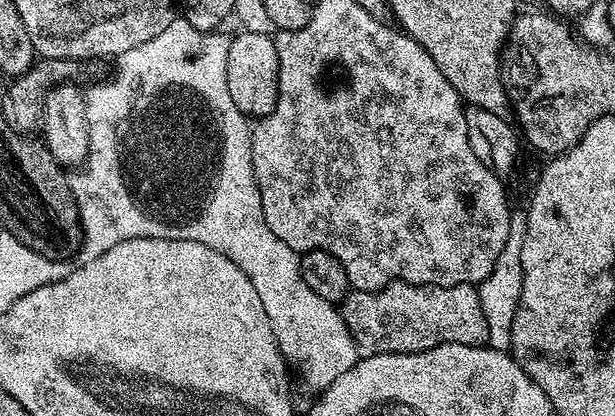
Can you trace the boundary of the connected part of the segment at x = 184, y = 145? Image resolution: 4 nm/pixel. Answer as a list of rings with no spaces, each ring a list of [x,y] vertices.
[[[176,17],[174,22],[165,28],[165,32],[160,32],[158,36],[153,36],[153,40],[145,40],[145,44],[137,44],[137,48],[129,48],[129,52],[118,55],[115,66],[116,74],[112,82],[107,82],[104,86],[86,87],[85,97],[85,116],[89,124],[89,153],[85,168],[79,168],[70,175],[71,191],[75,197],[75,203],[79,209],[79,219],[83,225],[83,241],[81,243],[81,254],[84,259],[99,258],[109,248],[117,248],[125,240],[134,238],[164,238],[165,240],[193,240],[197,244],[205,244],[205,248],[213,248],[213,252],[221,252],[245,276],[249,276],[253,288],[257,288],[257,296],[261,296],[261,305],[265,307],[265,316],[275,333],[275,344],[279,348],[279,353],[285,359],[286,365],[292,371],[299,373],[299,378],[311,390],[322,392],[330,388],[333,380],[337,376],[349,372],[353,364],[359,361],[361,355],[355,346],[353,336],[345,324],[340,307],[329,300],[321,300],[321,296],[316,296],[309,287],[305,285],[305,280],[301,280],[299,271],[299,255],[296,250],[289,248],[285,240],[277,240],[265,224],[265,216],[261,208],[261,192],[257,188],[257,180],[253,172],[253,156],[251,155],[251,132],[252,123],[246,114],[240,112],[237,104],[233,104],[233,96],[229,96],[229,84],[225,80],[225,60],[229,60],[229,44],[231,38],[223,35],[223,32],[212,32],[209,30],[198,30],[189,24],[186,17]]]

